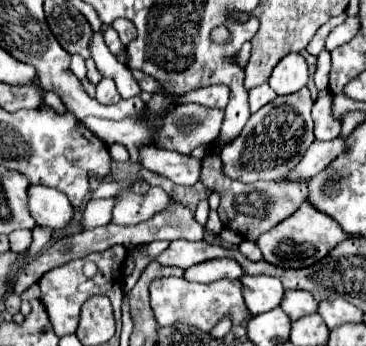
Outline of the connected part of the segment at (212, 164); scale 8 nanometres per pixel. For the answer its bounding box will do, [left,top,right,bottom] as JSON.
[201,155,305,241]

